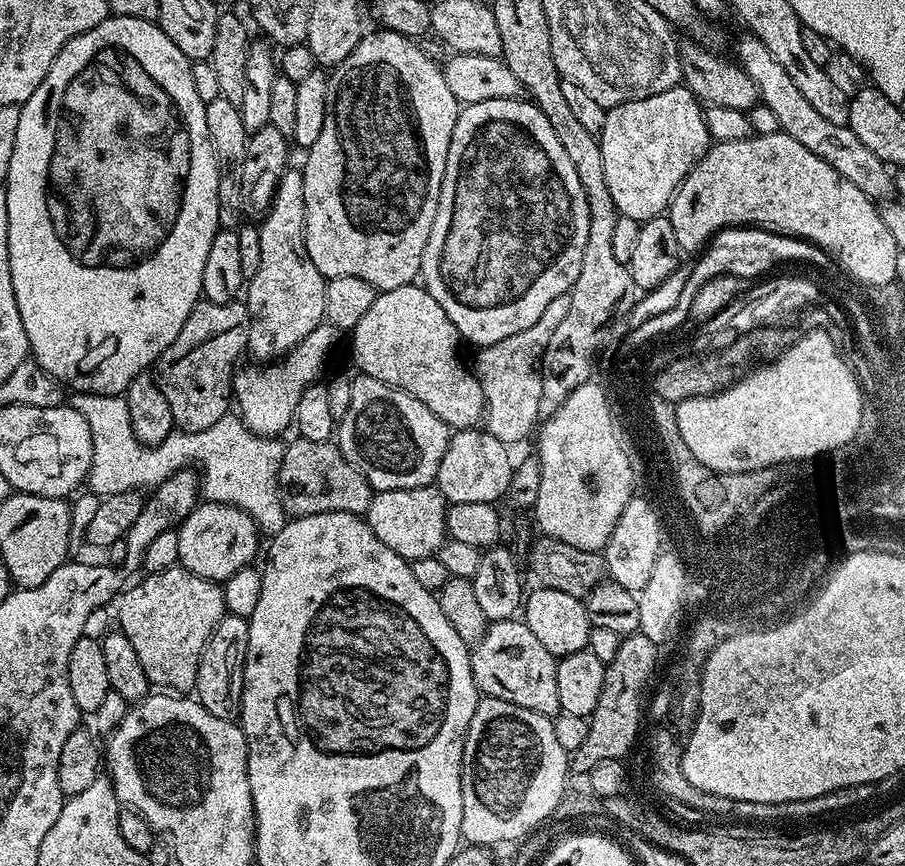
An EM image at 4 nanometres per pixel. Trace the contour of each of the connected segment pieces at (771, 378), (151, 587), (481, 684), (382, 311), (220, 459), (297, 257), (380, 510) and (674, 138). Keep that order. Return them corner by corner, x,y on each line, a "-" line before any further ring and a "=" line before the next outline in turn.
792,362
782,376
774,376
770,368
756,366
714,396
695,396
678,404
678,430
682,430
682,442
690,446
690,454
694,454
698,462
710,466
713,472
753,472
792,461
815,461
823,452
832,454
849,445
852,432
858,431
860,395
856,393
856,384
852,384
852,380
852,376
848,376
848,366
836,368
836,362
=
168,568
165,572
154,572
143,577
141,584
119,597
118,628
130,638
138,659
142,661
142,670
146,670
149,685
160,690
171,690
176,694
188,694
195,689
198,662
204,653
204,647
218,626
220,619
226,615
224,607
224,589
217,581
198,578
198,574
190,574
185,568
=
513,618
489,623
486,634
474,645
470,655
474,682
484,696
493,696
502,698
506,702
514,702
526,710
534,710
549,718
561,715
558,702
557,657
552,656
550,650
546,650
546,646
542,646
542,642
538,642
538,638
534,638
533,632
527,628
523,619
=
413,282
406,286
398,286
389,292
380,292
376,297
374,306
366,310
362,322
351,329
352,336
352,360
357,364
359,371
370,378
378,378
383,384
393,384
395,388
401,388
406,394
418,398
426,410
434,410
438,418
448,425
449,429
474,428
481,423
484,410
484,395
480,381
471,371
464,369
460,361
461,337
456,331
454,322
434,302
427,288
=
81,392
71,397
70,404
82,414
82,418
86,418
86,426
90,426
94,454
86,484
92,487
89,489
95,495
103,498
144,488
155,490
174,473
191,469
192,463
196,463
205,501
233,504
238,510
248,512
265,537
271,538
283,530
286,513
281,500
279,474
285,445
271,440
268,434
251,432
239,415
223,416
207,430
174,430
162,444
150,446
141,444
134,434
128,401
123,395
=
289,167
282,174
274,202
258,227
262,238
262,266
258,266
258,274
251,276
246,284
250,318
247,351
253,352
262,360
260,362
276,362
298,347
318,325
325,323
326,278
318,266
310,262
310,254
306,250
304,173
299,167
=
399,488
376,492
366,513
370,530
378,534
381,542
386,542
390,550
409,562
439,553
444,541
448,539
446,514
449,503
439,488
=
683,86
607,109
598,139
617,213
641,222
665,215
672,195
710,147
701,101

